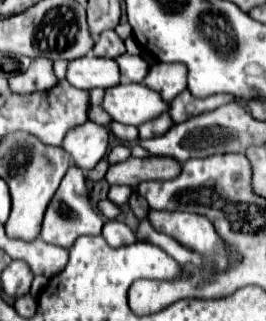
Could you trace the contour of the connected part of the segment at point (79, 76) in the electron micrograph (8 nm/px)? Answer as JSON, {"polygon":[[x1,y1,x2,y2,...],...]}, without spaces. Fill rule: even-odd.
{"polygon":[[80,57,78,61,70,61,66,79,78,89,108,89,120,83,120,69,114,59]]}

